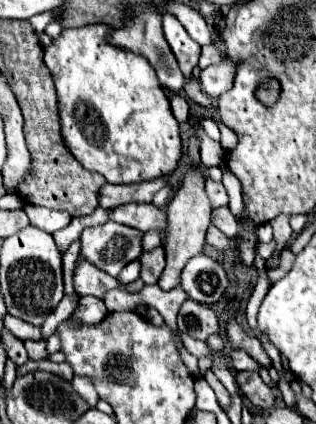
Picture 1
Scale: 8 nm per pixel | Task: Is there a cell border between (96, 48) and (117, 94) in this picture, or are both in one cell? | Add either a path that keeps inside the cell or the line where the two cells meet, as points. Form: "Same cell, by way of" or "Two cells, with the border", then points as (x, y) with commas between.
Same cell, by way of (91, 66)

